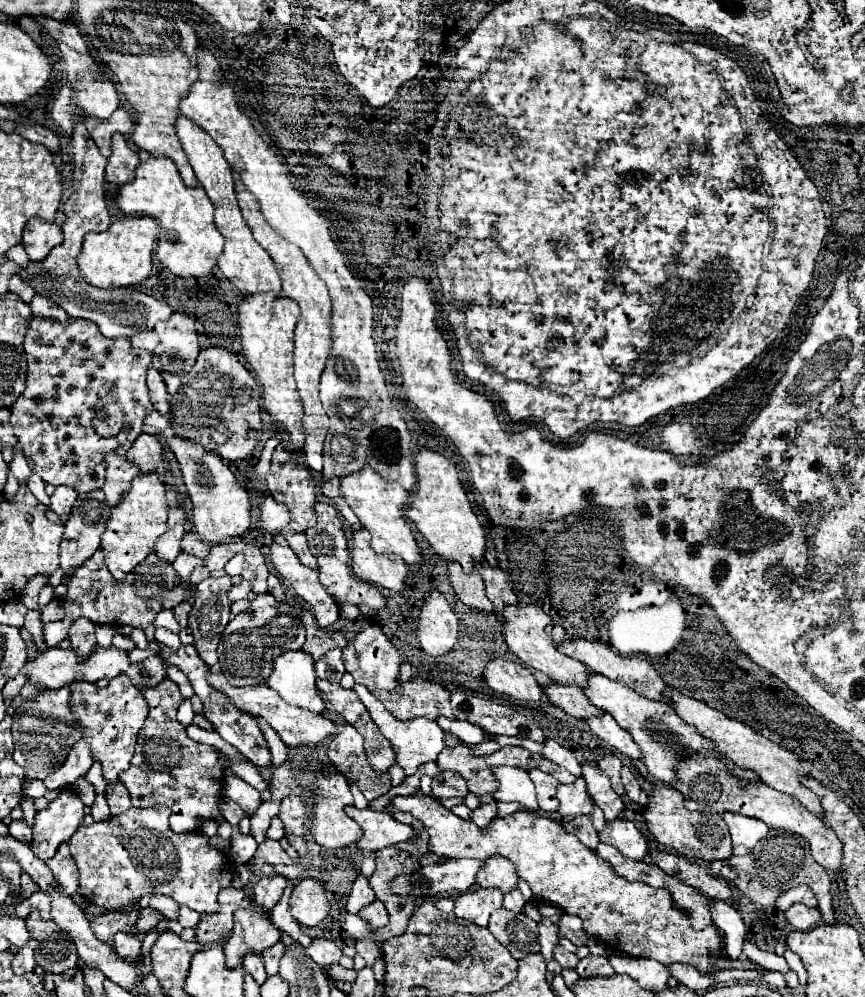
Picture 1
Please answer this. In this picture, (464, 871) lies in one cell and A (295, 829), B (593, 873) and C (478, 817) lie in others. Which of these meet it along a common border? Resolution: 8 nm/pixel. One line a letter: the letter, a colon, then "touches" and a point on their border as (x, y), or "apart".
A: apart
B: touches (466, 857)
C: apart

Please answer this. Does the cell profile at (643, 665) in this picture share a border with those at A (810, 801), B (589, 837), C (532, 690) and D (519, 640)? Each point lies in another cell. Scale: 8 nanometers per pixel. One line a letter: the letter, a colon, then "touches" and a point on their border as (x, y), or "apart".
A: touches (670, 698)
B: apart
C: apart
D: touches (571, 656)

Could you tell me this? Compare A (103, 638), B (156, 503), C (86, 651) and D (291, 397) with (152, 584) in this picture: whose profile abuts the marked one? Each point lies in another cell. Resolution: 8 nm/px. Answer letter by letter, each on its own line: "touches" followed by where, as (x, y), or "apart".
A: touches (106, 624)
B: touches (128, 573)
C: touches (83, 617)
D: apart

